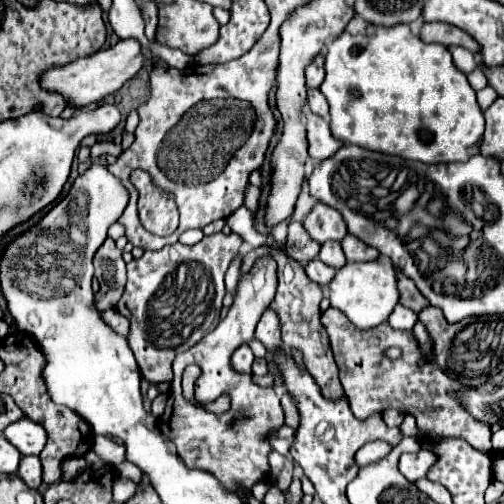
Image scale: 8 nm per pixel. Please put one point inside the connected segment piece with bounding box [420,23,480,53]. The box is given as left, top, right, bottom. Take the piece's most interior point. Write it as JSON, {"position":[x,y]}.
{"position":[444,33]}

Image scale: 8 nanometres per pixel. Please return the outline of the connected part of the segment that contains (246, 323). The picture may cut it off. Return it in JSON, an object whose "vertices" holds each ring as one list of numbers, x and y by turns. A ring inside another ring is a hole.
{"vertices":[[270,255,258,257,252,269,240,277,234,303,226,319,222,319,218,327,210,331,198,345,194,345,184,353,178,353,172,365,174,381,172,381,172,391,168,395,168,403,172,411,166,423,168,427,166,435,174,441,180,457,190,469,204,469,214,473,214,477,220,479,232,491,238,491,236,481,240,481,246,487,252,487,256,481,270,475,268,453,272,449,266,441,266,433,284,425,284,411,280,407,280,399,276,397,274,389,264,389,256,385,252,381,252,375,234,373,234,367,230,365,230,357,234,349,238,349,242,343,254,337,254,329,262,313,268,309,270,301,274,299,276,287,278,287,276,261],[190,363,196,363,202,369,202,377,195,384,195,401,199,405,188,403,180,387,182,371],[223,394,230,395,232,399,232,407,228,413,214,415,201,407,204,403,214,402]]}

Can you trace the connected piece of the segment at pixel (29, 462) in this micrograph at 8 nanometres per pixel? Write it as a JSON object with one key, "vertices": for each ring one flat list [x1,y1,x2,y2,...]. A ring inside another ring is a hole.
{"vertices":[[22,457,18,475,24,479,26,485,30,485,32,489,38,489,40,483,42,483,42,465,40,465,40,459,38,457]]}

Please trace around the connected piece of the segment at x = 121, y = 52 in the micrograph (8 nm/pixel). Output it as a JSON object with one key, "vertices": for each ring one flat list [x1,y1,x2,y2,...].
{"vertices":[[122,39,114,47,100,49,98,53,92,53,90,57,80,57,76,61,70,61,66,65,50,67,42,73,40,85,46,91,54,91,66,99,66,105,74,109,82,109,86,105,98,103,104,97,116,93,128,79,132,79,138,69,142,67,142,51,140,43,136,39]]}

